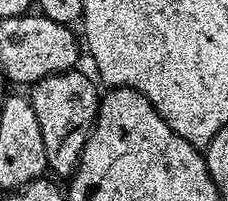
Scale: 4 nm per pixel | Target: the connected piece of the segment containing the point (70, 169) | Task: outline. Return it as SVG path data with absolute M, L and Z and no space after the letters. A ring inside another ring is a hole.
M74 68L41 78L32 83L30 90L33 91L27 94L31 108L35 110L35 117L39 120L39 133L43 135L49 170L61 180L72 178L77 171L85 141L89 138L93 121L97 119L98 83L79 71Z

